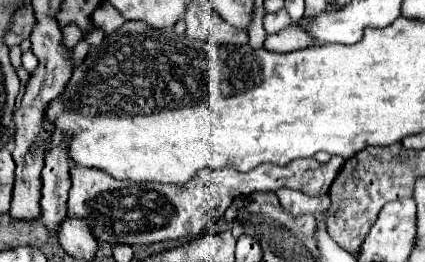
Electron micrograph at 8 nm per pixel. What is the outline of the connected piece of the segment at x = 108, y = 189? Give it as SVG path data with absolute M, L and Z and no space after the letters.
M308 157L308 159L296 159L284 167L278 165L260 165L248 173L236 173L234 169L226 169L226 171L212 171L212 175L198 175L196 179L192 179L186 187L178 187L178 185L160 185L160 183L134 183L134 181L118 181L112 179L110 175L106 175L104 171L98 169L88 169L88 167L72 167L70 175L72 175L72 187L68 193L68 217L78 217L84 219L88 223L88 227L92 229L94 237L102 243L108 245L150 245L150 243L158 243L158 241L166 241L166 239L180 239L180 237L198 237L214 219L218 221L226 207L234 201L236 195L250 195L256 191L276 191L280 187L288 187L288 189L298 189L306 195L322 195L328 193L328 187L332 185L334 177L338 175L338 171L342 169L344 159L342 157L332 157L330 163L322 165L316 159Z

